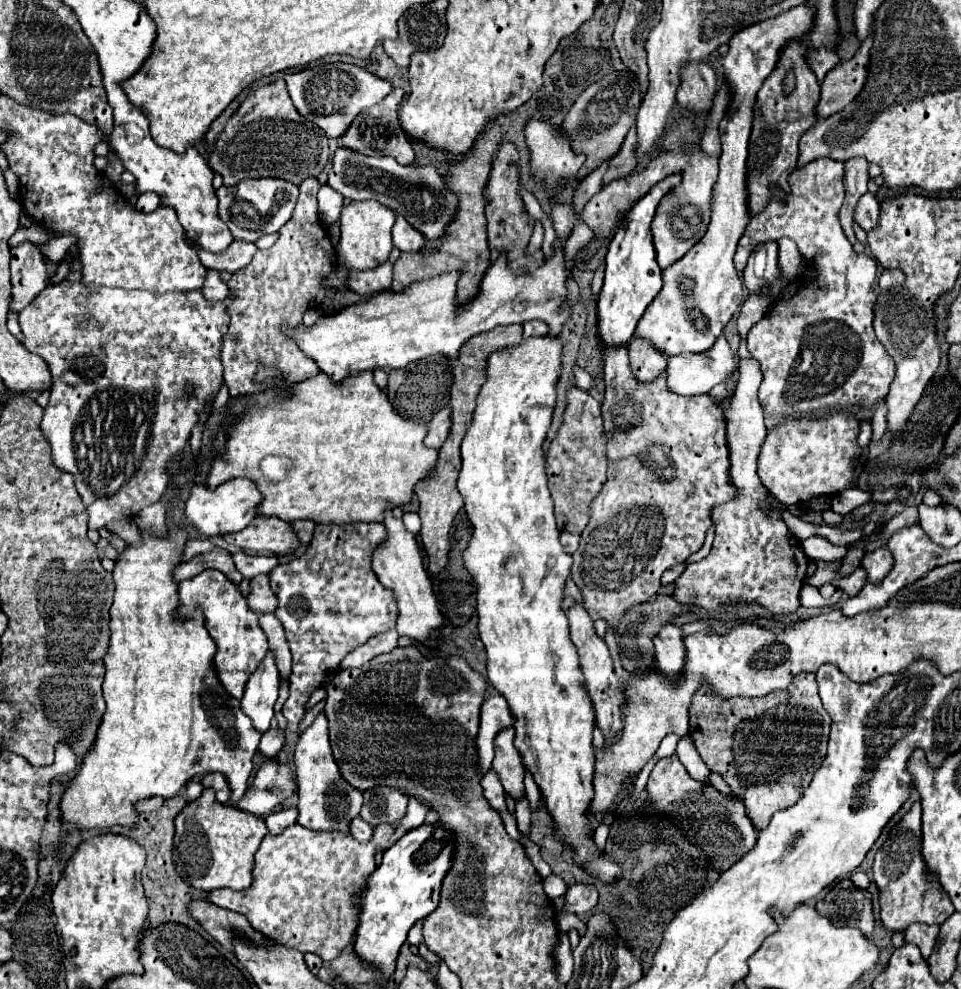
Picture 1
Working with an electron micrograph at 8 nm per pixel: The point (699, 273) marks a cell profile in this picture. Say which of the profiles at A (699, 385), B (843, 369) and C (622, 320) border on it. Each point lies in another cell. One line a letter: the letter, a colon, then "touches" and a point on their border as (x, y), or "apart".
A: touches (695, 353)
B: touches (737, 244)
C: touches (649, 304)

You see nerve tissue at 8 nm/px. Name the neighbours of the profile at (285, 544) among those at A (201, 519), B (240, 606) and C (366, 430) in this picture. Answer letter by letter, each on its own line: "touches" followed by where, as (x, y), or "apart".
A: touches (240, 530)
B: apart
C: touches (274, 517)

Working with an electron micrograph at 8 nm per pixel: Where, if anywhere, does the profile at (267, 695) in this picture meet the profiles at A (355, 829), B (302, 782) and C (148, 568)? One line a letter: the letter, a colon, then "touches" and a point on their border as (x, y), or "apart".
A: apart
B: apart
C: touches (248, 717)

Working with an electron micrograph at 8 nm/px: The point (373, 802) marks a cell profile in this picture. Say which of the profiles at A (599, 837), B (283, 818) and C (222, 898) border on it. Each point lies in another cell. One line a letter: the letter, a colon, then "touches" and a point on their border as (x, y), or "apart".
A: apart
B: apart
C: touches (395, 820)

